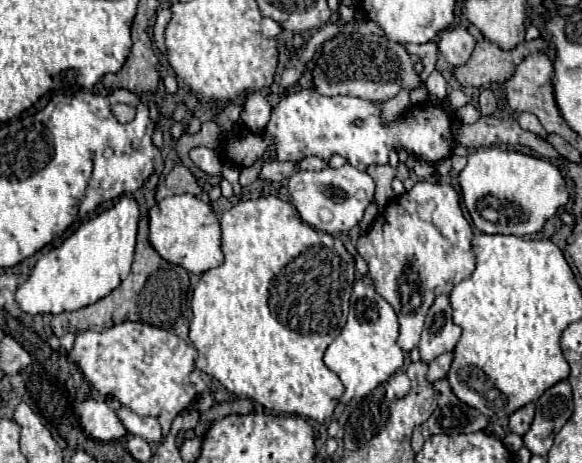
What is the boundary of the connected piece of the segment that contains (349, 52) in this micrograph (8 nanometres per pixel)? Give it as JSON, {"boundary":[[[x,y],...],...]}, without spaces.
{"boundary":[[[343,32],[325,42],[323,52],[313,68],[313,84],[315,90],[323,96],[357,96],[371,102],[387,102],[399,94],[399,90],[415,90],[423,86],[419,72],[413,70],[411,56],[407,50],[377,34],[359,34],[359,32]]]}

